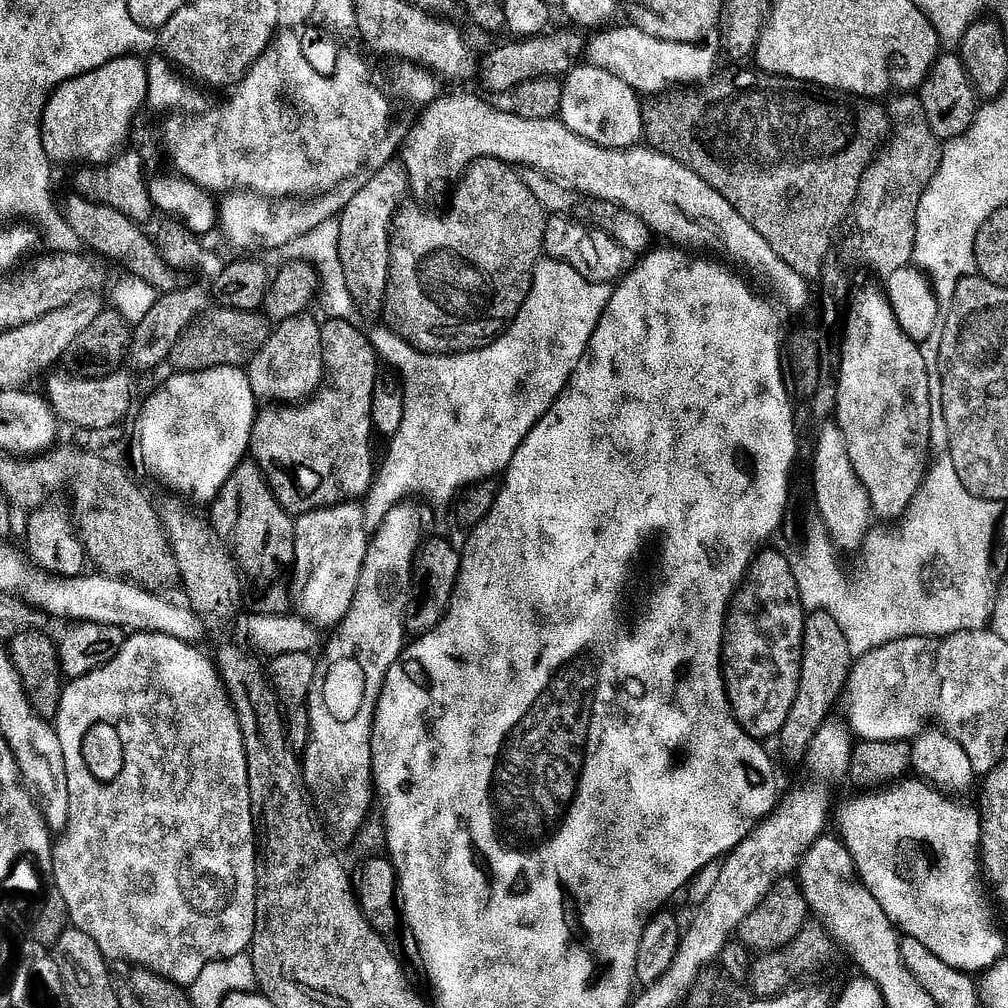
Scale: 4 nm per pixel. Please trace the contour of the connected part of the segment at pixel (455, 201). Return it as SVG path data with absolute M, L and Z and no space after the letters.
M491 156L485 160L475 160L468 167L468 171L460 177L455 185L456 193L452 196L452 209L445 214L444 220L440 216L431 216L420 208L404 208L391 218L390 243L388 245L388 293L384 296L384 320L391 331L402 337L406 343L412 345L420 352L429 354L444 354L449 350L471 350L481 347L500 335L502 329L515 316L520 313L525 297L528 296L528 285L532 283L532 272L544 252L544 225L546 213L543 206L530 194L530 190L524 185L523 175L513 165L504 163L503 160L496 160Z

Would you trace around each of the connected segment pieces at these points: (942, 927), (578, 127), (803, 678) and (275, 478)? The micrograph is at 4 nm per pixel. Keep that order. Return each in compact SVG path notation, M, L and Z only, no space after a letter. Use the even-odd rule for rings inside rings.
M908 778L875 794L861 796L864 797L849 806L839 832L856 863L860 883L874 894L878 906L904 936L922 942L947 966L969 974L983 974L993 968L1005 955L1004 936L996 929L984 897L979 815L973 809L952 808L947 799L919 778Z
M573 67L563 77L559 120L574 134L603 148L634 148L644 134L642 100L622 78L601 68Z
M808 612L804 618L804 645L802 646L802 662L800 663L800 685L794 698L794 706L790 706L790 718L786 718L786 726L780 731L781 750L779 755L788 764L803 765L808 758L808 751L818 734L818 730L829 719L836 699L841 699L847 689L848 677L852 671L854 657L848 651L846 634L842 634L842 626L830 618L828 612Z
M328 318L323 321L320 330L320 349L324 352L324 371L328 388L321 387L311 399L299 406L281 407L284 409L280 412L280 420L260 418L252 428L251 459L263 472L277 502L289 514L317 512L319 508L330 508L355 501L357 499L355 496L367 497L372 476L374 480L372 395L378 379L376 373L378 357L371 339L367 335L363 336L350 320Z

